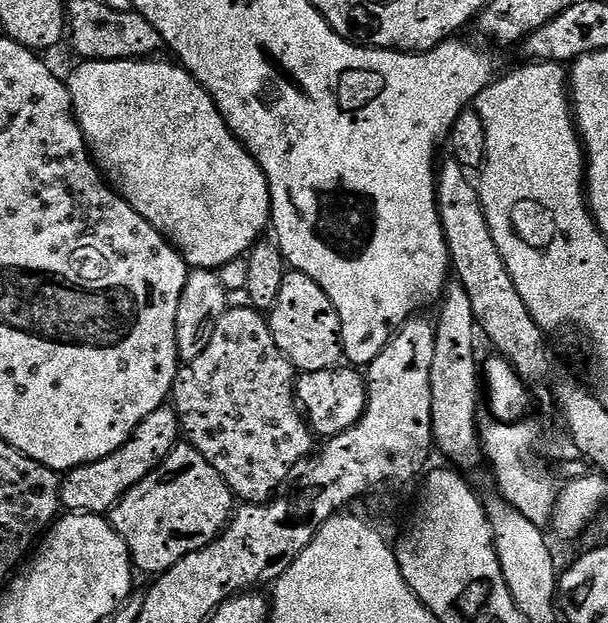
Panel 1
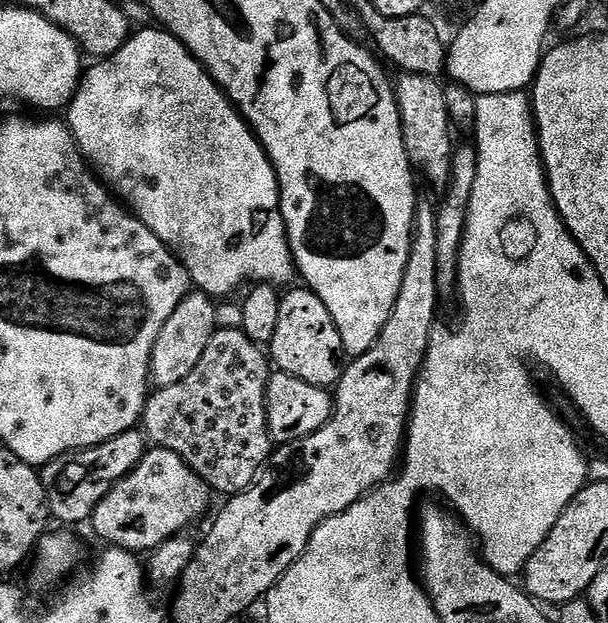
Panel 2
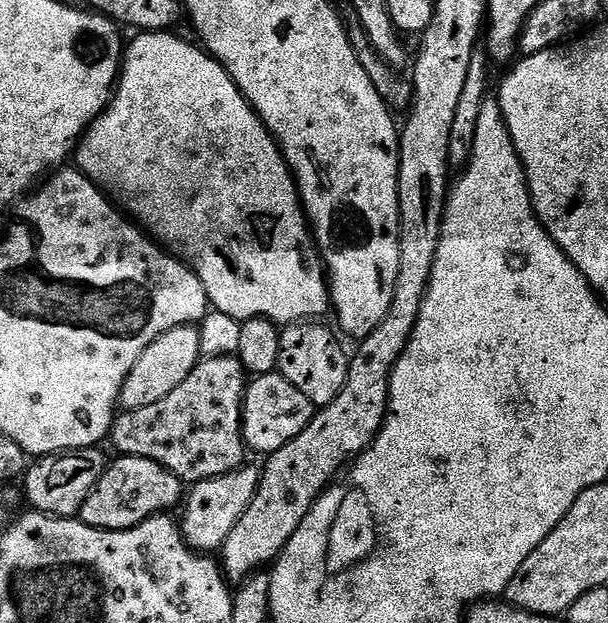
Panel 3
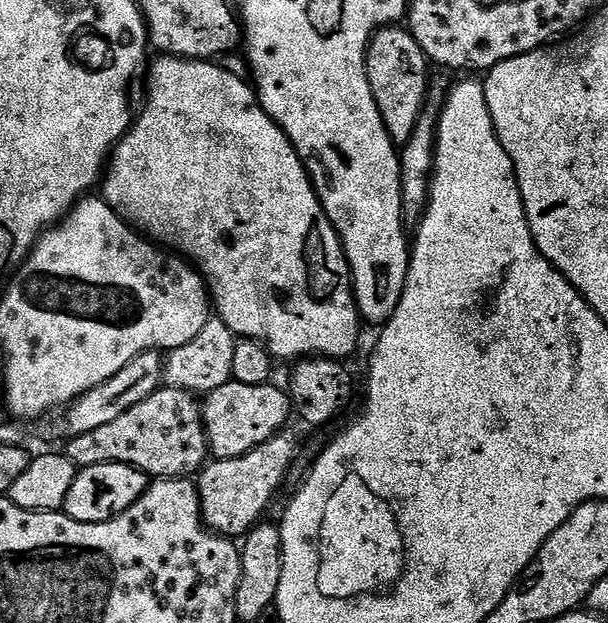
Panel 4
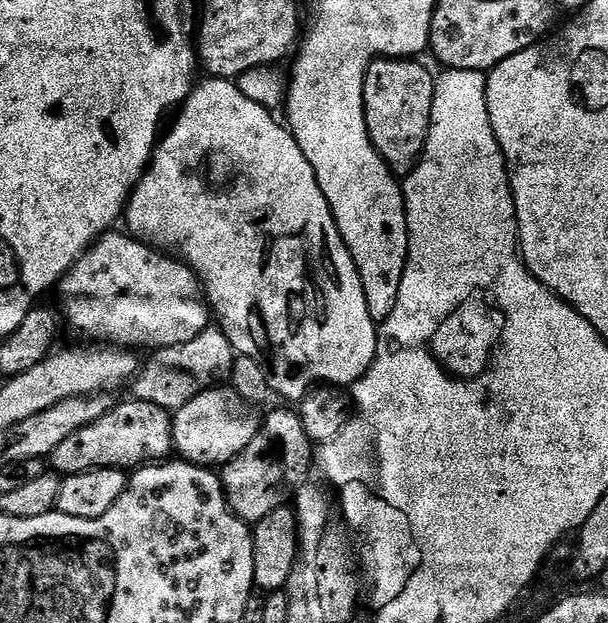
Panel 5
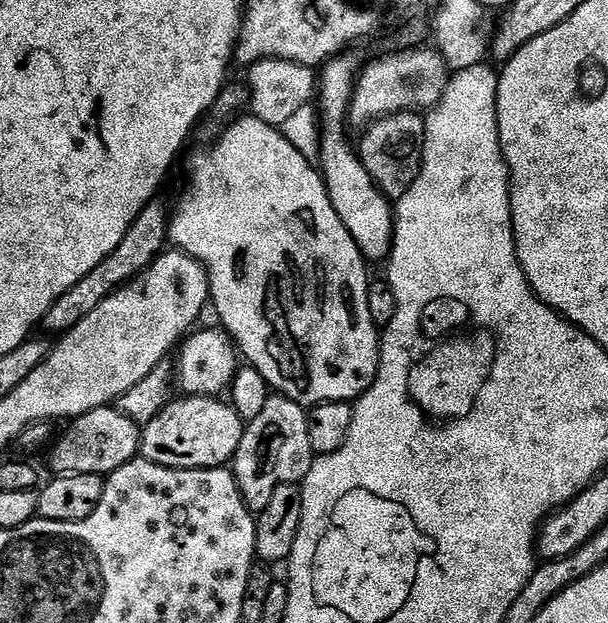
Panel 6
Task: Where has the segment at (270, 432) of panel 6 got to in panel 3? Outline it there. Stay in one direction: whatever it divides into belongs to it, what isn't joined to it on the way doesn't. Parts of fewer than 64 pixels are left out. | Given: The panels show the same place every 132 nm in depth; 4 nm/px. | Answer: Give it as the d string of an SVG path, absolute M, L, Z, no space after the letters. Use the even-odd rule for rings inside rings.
M241 466L233 472L222 474L218 478L206 478L187 489L186 499L182 504L184 513L178 516L178 523L182 538L191 546L193 552L201 554L219 553L226 538L230 536L230 530L242 518L242 514L248 508L260 485L261 469L248 467Z

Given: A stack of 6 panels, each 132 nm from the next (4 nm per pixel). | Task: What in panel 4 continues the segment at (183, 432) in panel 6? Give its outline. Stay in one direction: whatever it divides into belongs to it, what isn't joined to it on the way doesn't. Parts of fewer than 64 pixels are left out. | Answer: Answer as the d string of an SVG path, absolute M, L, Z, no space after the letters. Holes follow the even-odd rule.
M231 379L203 397L204 432L208 435L209 453L215 459L242 458L283 429L280 427L287 422L288 415L293 415L294 409L287 391L274 385L269 382L262 386L246 386Z

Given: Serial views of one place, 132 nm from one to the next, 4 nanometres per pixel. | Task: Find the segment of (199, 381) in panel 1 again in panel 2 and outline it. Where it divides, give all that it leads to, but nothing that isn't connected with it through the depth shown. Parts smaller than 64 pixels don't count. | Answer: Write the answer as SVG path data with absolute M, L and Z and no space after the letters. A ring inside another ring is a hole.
M217 327L215 334L210 338L210 343L206 345L206 351L202 353L202 362L198 362L198 366L194 366L194 370L190 370L190 374L186 374L186 378L182 378L182 382L174 382L174 386L156 388L155 391L149 395L142 417L142 431L145 437L147 437L155 447L174 450L174 454L178 454L178 458L182 458L182 462L186 462L186 466L190 466L190 470L194 470L194 474L198 474L198 478L202 478L206 481L213 493L220 494L220 492L224 492L223 495L225 497L235 496L237 492L244 492L251 484L256 483L258 477L261 475L262 469L269 463L274 451L274 441L272 437L268 435L268 419L266 418L266 390L268 389L269 375L269 353L265 351L261 345L255 344L253 340L244 333L243 328Z

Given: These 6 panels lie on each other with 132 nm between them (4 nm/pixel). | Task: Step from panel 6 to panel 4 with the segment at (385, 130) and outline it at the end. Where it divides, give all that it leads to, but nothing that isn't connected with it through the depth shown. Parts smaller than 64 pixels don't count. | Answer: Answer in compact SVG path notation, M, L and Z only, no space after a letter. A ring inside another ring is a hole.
M389 26L378 29L372 36L364 66L368 69L368 81L374 102L378 106L378 114L382 114L382 122L392 143L403 146L410 142L410 134L414 134L414 126L418 126L418 118L424 113L430 87L428 55L422 50L422 46L418 46L418 42L414 42L407 27Z

